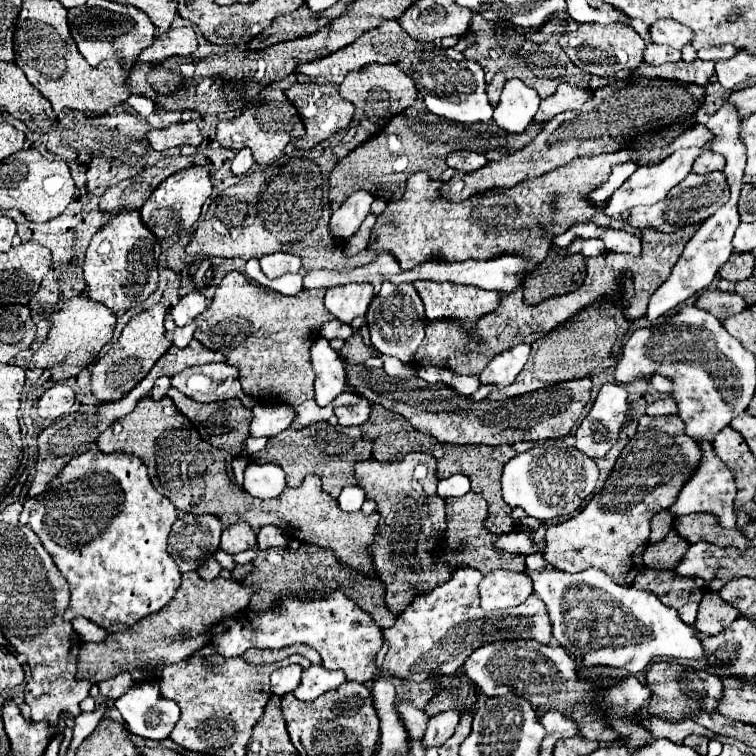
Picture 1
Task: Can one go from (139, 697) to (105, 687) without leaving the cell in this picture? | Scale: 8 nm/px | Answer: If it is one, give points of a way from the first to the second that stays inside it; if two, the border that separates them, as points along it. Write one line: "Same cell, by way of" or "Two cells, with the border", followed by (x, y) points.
Two cells, with the border (114, 704), (116, 700), (120, 699), (120, 696), (123, 696), (126, 692), (131, 691), (131, 689), (135, 687), (135, 685)

